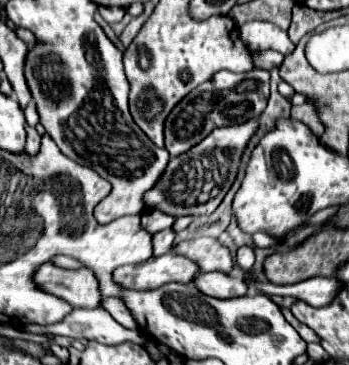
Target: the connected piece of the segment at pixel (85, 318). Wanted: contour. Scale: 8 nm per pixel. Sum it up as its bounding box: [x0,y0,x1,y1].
[25,308,147,344]

